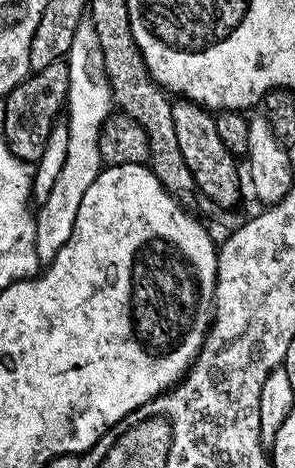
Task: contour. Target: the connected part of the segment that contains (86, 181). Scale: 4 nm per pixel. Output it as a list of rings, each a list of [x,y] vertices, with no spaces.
[[[91,19],[79,22],[79,30],[75,30],[75,38],[71,38],[71,46],[67,57],[69,65],[69,94],[67,97],[67,121],[70,130],[70,141],[67,147],[67,158],[63,168],[55,179],[51,194],[36,209],[35,250],[37,259],[47,265],[63,250],[67,238],[71,238],[71,230],[75,226],[75,214],[79,214],[79,202],[83,202],[83,194],[87,194],[87,186],[95,182],[101,173],[101,128],[107,118],[113,115],[113,91],[105,73],[103,50],[99,46],[99,34],[95,34],[95,26]]]

